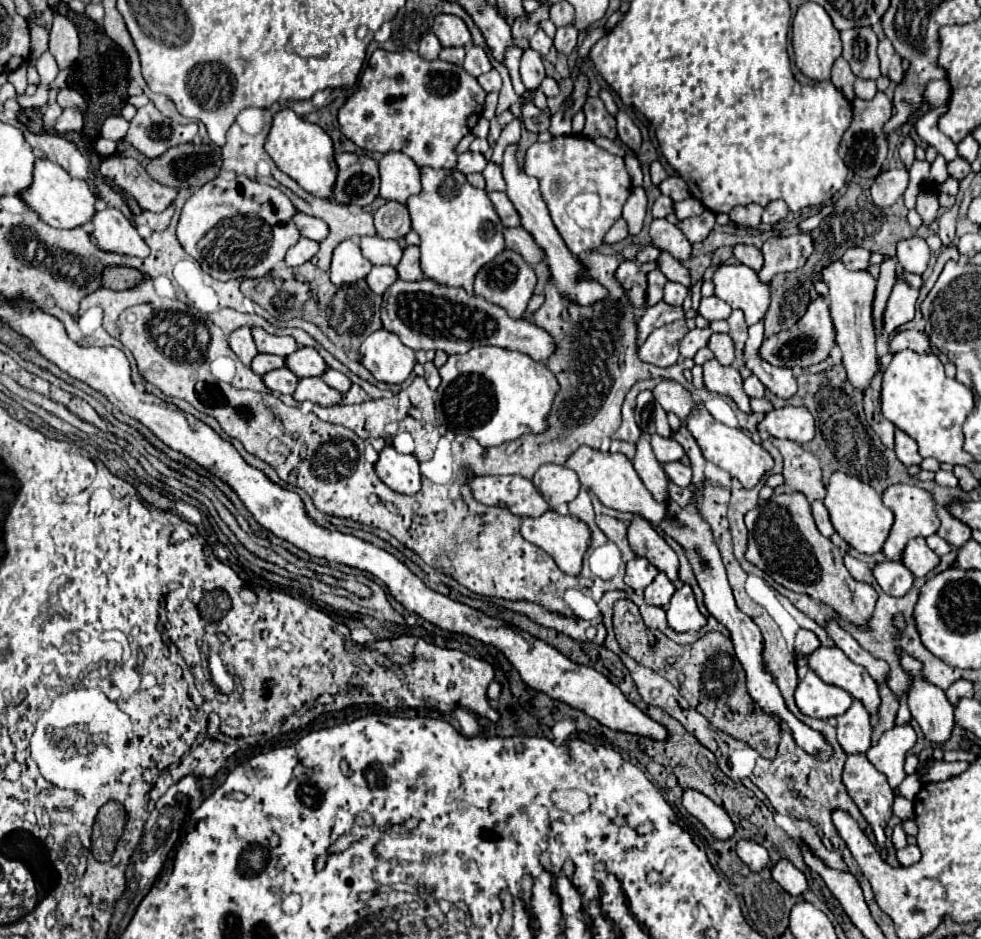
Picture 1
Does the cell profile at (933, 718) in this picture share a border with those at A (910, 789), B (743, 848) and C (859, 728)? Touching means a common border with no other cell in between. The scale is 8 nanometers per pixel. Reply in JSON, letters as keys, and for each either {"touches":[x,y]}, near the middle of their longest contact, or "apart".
{"A":"apart","B":"apart","C":"apart"}

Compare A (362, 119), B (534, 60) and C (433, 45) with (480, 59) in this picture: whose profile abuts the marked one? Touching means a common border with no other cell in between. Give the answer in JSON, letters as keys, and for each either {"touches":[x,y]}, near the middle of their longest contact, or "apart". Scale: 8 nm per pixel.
{"A":{"touches":[468,73]},"B":"apart","C":"apart"}

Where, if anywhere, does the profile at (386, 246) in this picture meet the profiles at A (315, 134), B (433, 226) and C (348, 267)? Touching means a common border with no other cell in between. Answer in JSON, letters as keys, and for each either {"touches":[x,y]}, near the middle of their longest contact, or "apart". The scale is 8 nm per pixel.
{"A":"apart","B":"apart","C":{"touches":[362,253]}}

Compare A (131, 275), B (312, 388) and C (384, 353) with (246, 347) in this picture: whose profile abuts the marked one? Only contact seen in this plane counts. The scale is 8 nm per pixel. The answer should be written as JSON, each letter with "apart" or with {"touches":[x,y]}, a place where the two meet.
{"A":"apart","B":"apart","C":"apart"}

